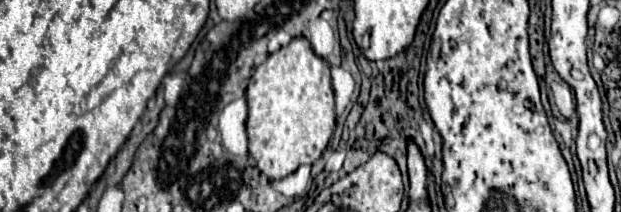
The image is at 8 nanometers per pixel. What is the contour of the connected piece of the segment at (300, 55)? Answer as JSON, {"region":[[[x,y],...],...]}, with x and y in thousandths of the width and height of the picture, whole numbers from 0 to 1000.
{"region":[[[472,179],[407,330],[398,415],[398,642],[411,783],[433,849],[456,849],[488,774],[504,774],[539,604],[539,462],[530,311],[507,264],[491,179]]]}

